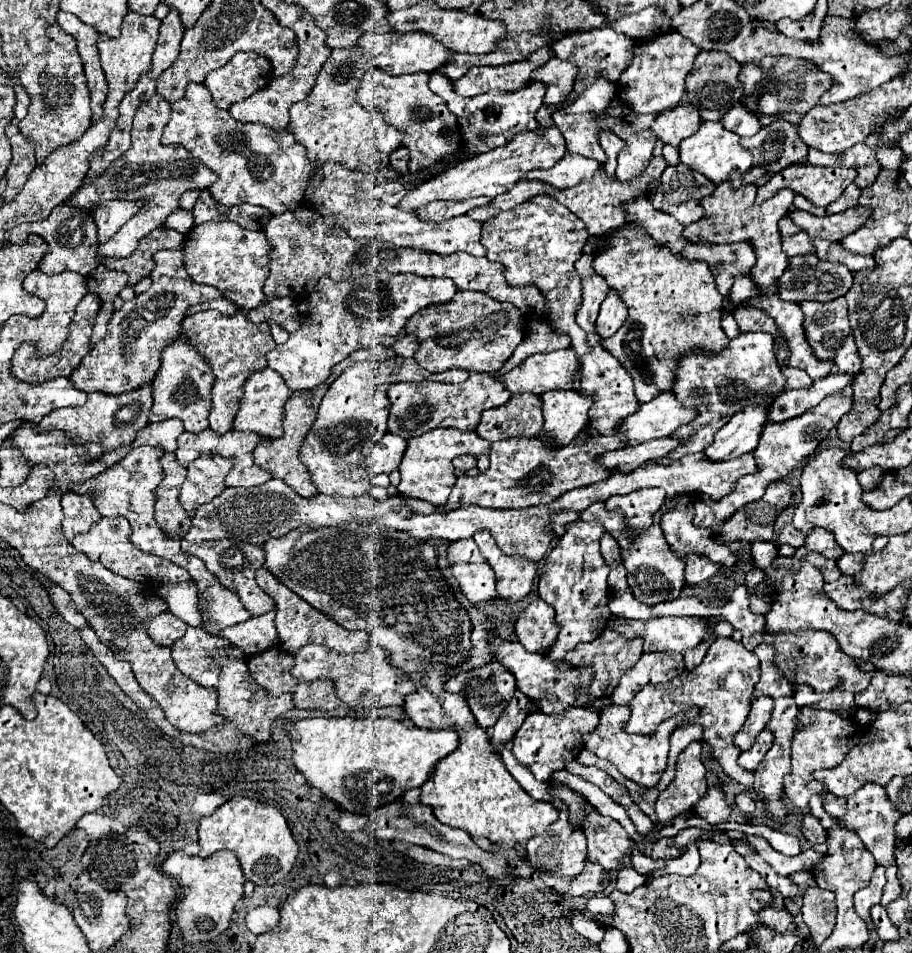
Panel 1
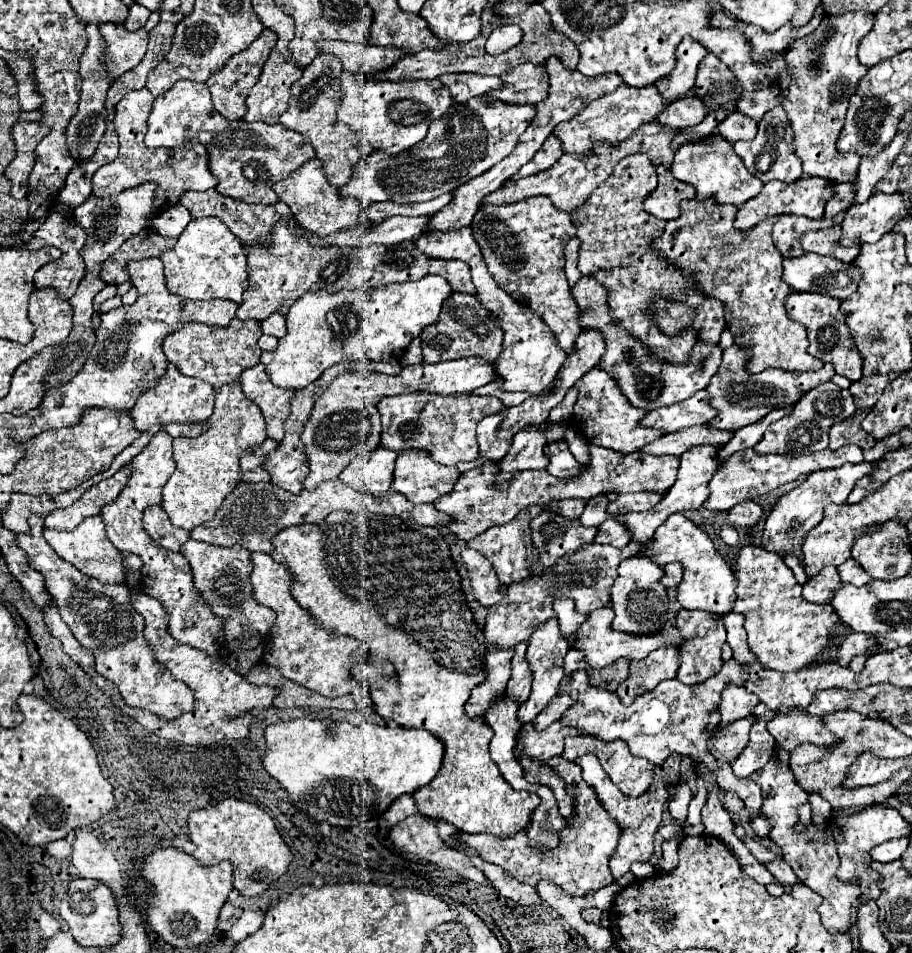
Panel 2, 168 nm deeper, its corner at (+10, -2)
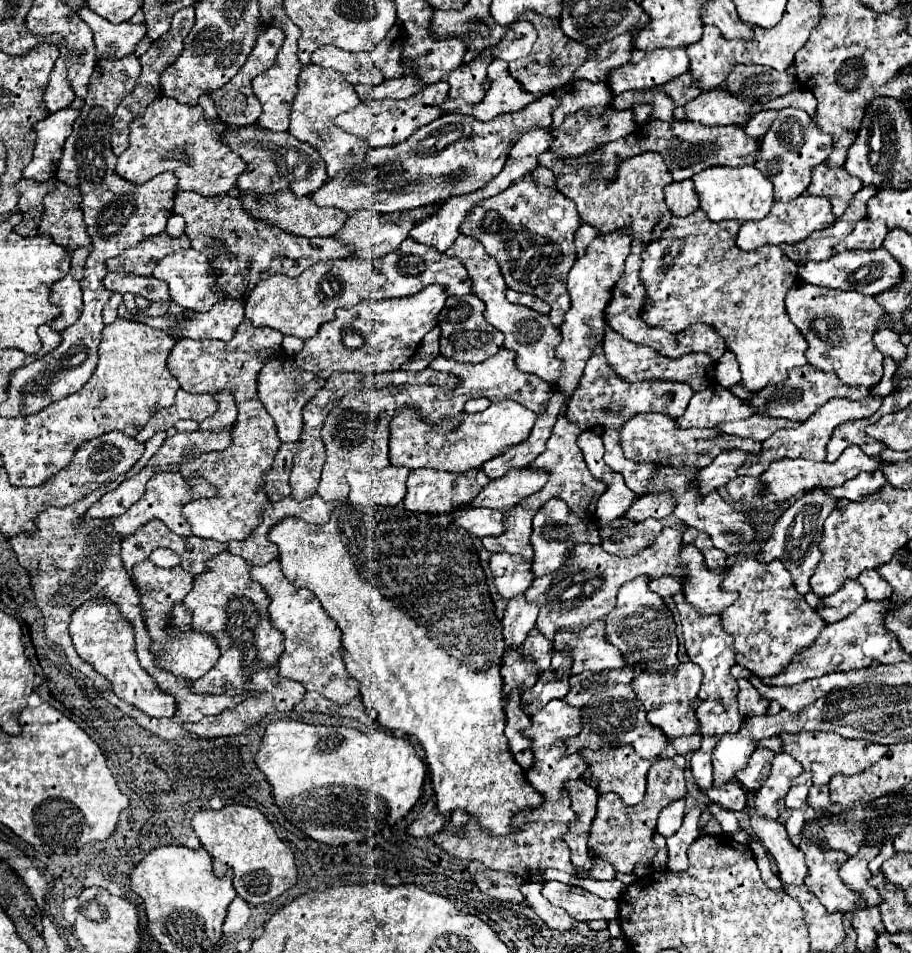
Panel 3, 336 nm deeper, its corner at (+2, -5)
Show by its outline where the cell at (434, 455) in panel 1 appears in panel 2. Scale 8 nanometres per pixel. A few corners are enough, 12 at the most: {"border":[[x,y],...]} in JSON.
{"border":[[424,450],[396,458],[392,490],[434,502],[454,490],[460,472]]}

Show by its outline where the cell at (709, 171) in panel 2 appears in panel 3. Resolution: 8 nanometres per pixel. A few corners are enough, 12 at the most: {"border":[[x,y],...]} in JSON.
{"border":[[754,167],[692,177],[710,221],[770,213],[772,183]]}

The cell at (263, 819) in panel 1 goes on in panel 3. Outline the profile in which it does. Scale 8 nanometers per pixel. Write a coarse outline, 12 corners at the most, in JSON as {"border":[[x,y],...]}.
{"border":[[226,805],[192,827],[220,877],[254,905],[296,883],[294,853],[258,809]]}

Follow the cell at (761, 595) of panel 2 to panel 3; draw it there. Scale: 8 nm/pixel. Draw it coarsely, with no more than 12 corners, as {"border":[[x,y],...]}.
{"border":[[740,559],[720,615],[736,663],[780,675],[828,625],[780,561]]}

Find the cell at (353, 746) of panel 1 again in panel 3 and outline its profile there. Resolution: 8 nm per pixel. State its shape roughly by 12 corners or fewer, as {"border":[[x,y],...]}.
{"border":[[272,721],[256,765],[326,845],[394,825],[428,779],[386,731]]}

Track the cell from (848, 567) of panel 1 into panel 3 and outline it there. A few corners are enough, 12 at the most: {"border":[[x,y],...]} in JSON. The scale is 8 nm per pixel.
{"border":[[864,569],[858,583],[868,599],[882,601],[892,587],[874,569]]}

